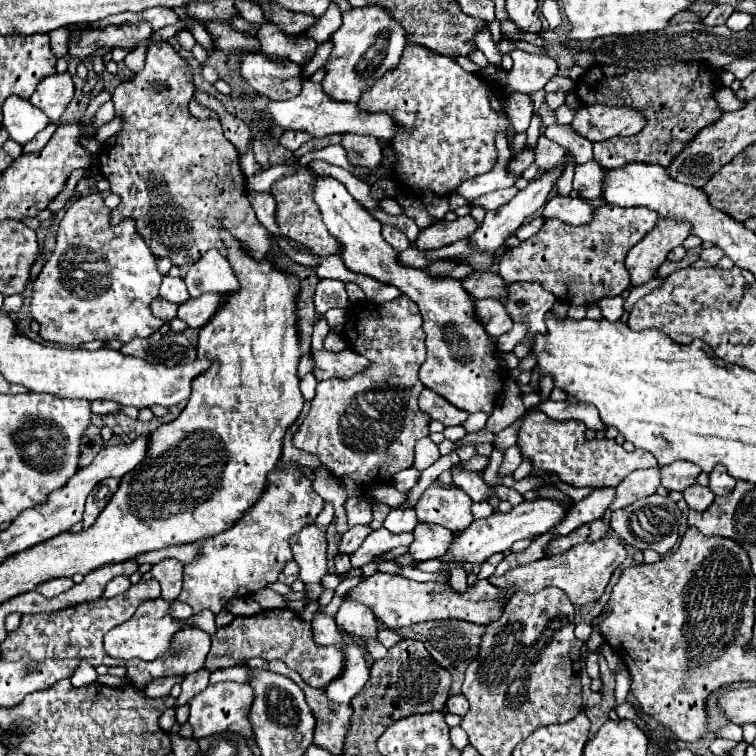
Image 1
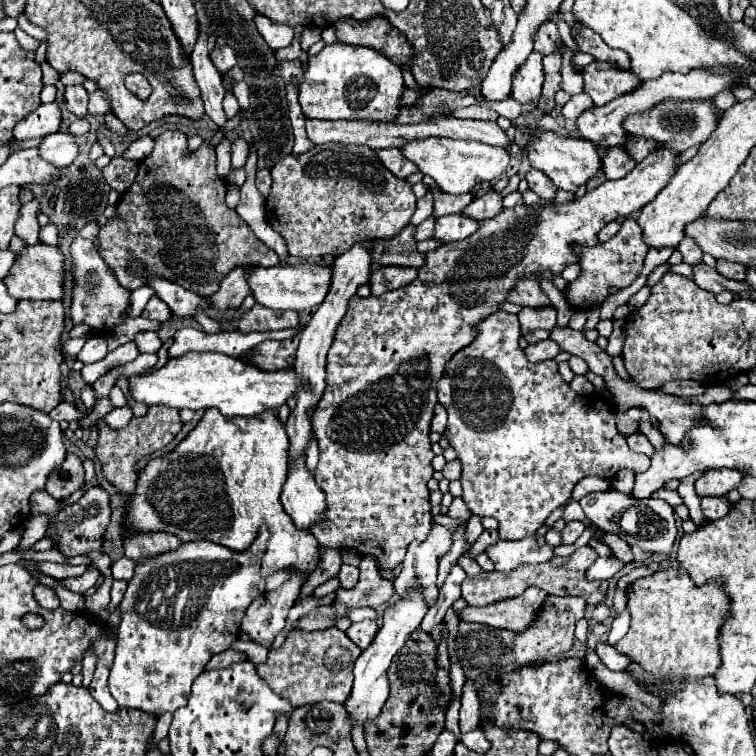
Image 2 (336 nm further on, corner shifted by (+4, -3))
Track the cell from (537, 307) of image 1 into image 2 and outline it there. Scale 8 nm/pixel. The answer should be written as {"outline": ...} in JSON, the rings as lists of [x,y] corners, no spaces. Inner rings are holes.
{"outline":[[[543,340],[543,342],[537,342],[535,346],[527,346],[525,348],[525,356],[533,364],[539,364],[539,362],[545,362],[545,360],[553,360],[559,352],[561,352],[561,348],[553,340]]]}

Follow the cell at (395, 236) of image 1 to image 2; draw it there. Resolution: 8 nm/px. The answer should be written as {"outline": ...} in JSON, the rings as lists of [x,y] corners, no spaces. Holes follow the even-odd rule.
{"outline":[[[321,144],[299,156],[285,156],[271,168],[273,188],[267,200],[267,220],[287,242],[289,254],[317,258],[323,254],[339,256],[355,242],[373,238],[393,238],[405,228],[415,212],[415,194],[407,180],[391,174],[377,152],[355,144]]]}

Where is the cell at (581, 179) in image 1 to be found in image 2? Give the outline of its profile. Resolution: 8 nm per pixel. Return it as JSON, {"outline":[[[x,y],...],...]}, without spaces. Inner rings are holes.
{"outline":[[[529,170],[525,174],[525,180],[529,184],[529,190],[533,190],[537,196],[541,196],[543,200],[551,202],[555,198],[555,192],[557,192],[557,186],[551,182],[551,178],[547,178],[547,174],[543,174],[541,170]]]}

